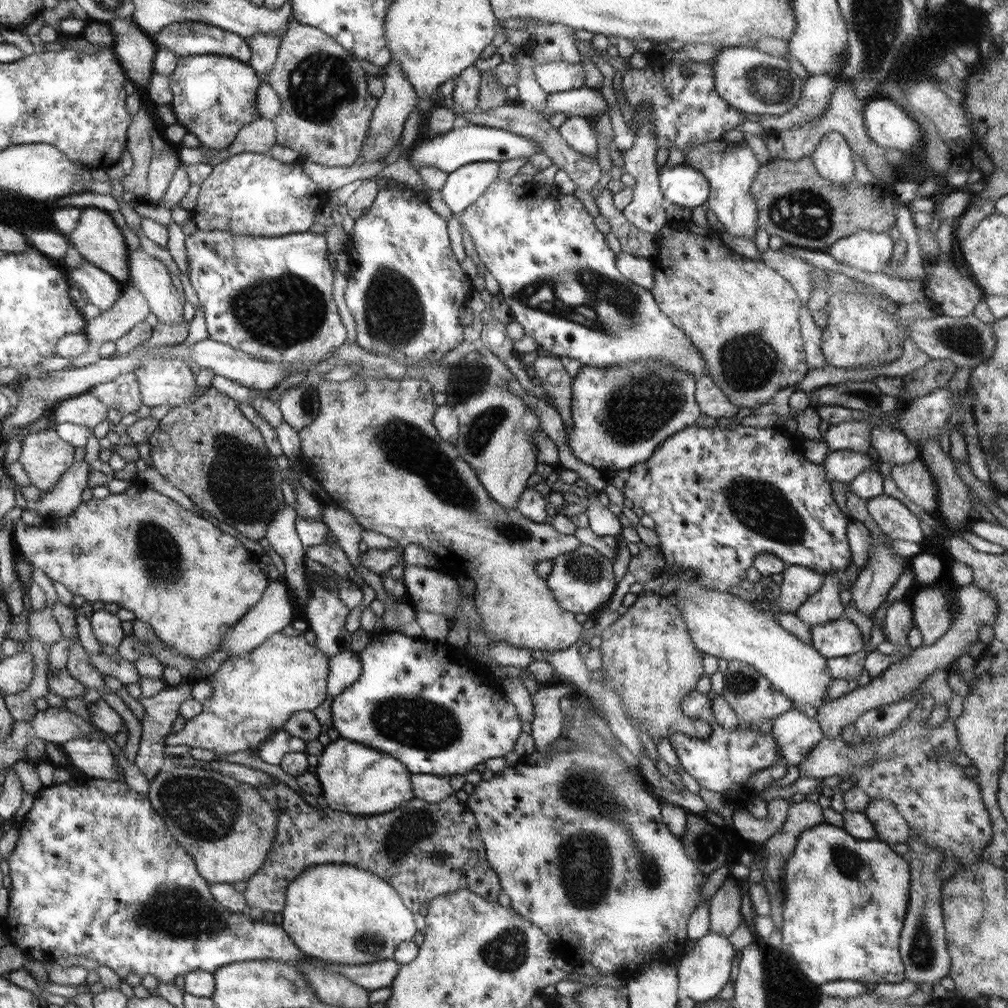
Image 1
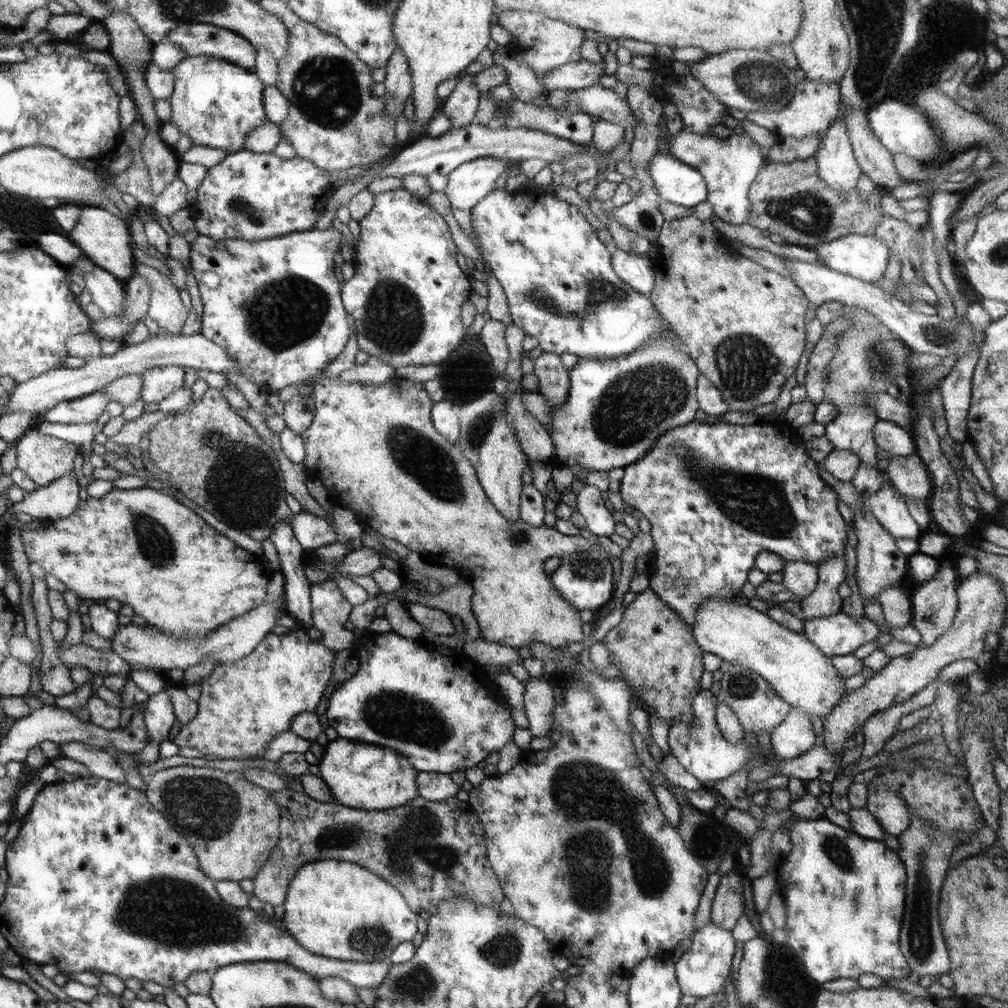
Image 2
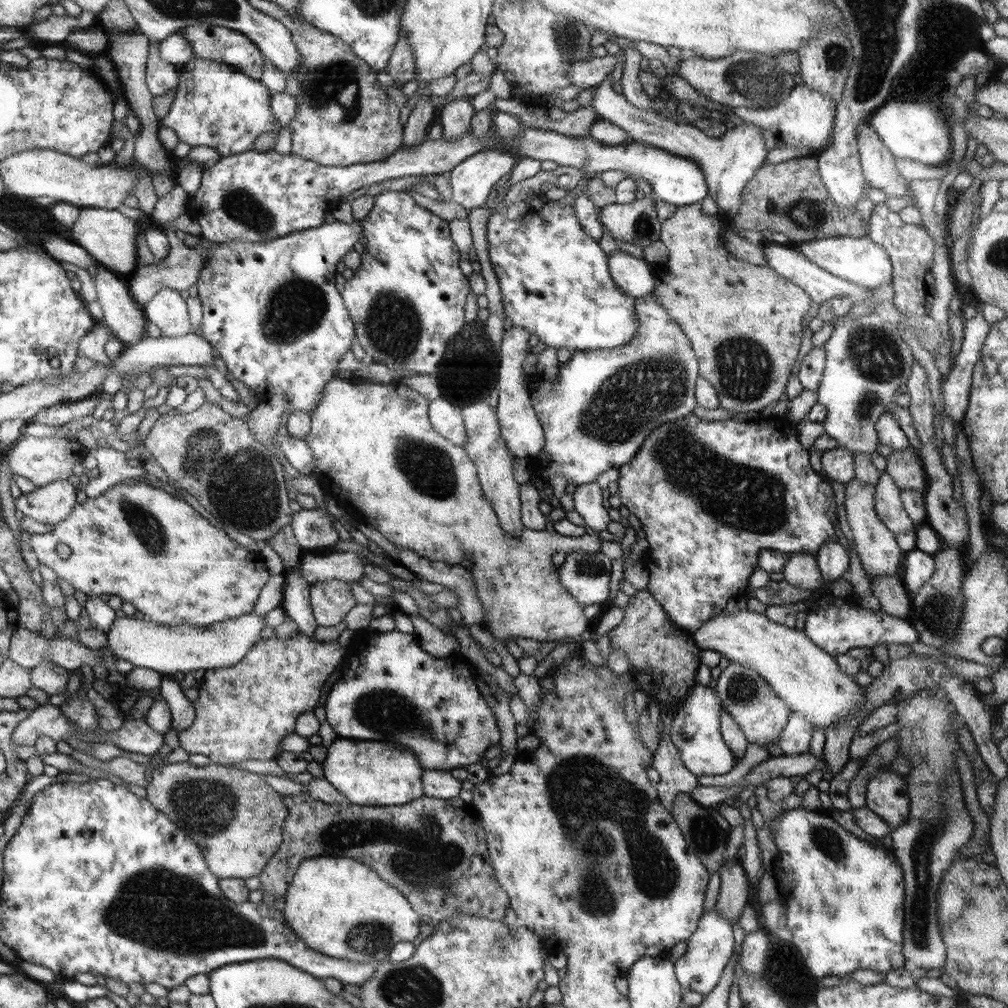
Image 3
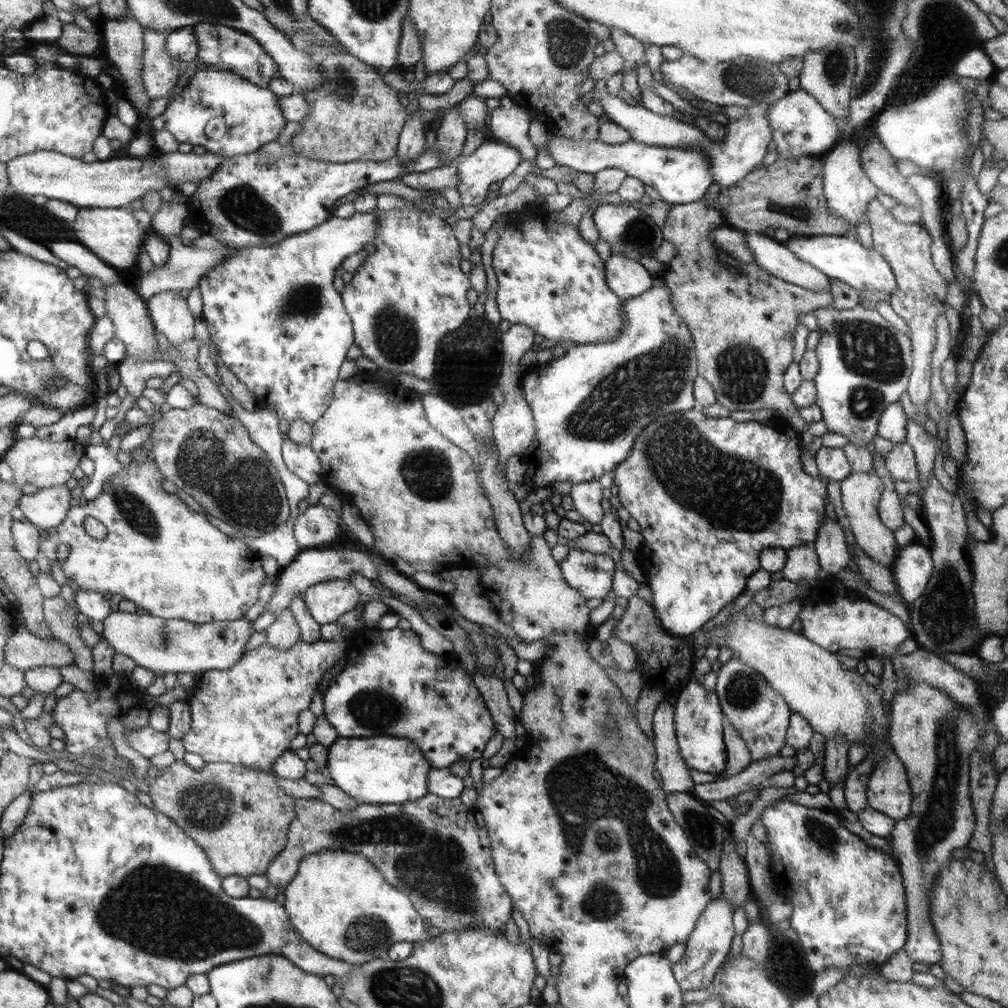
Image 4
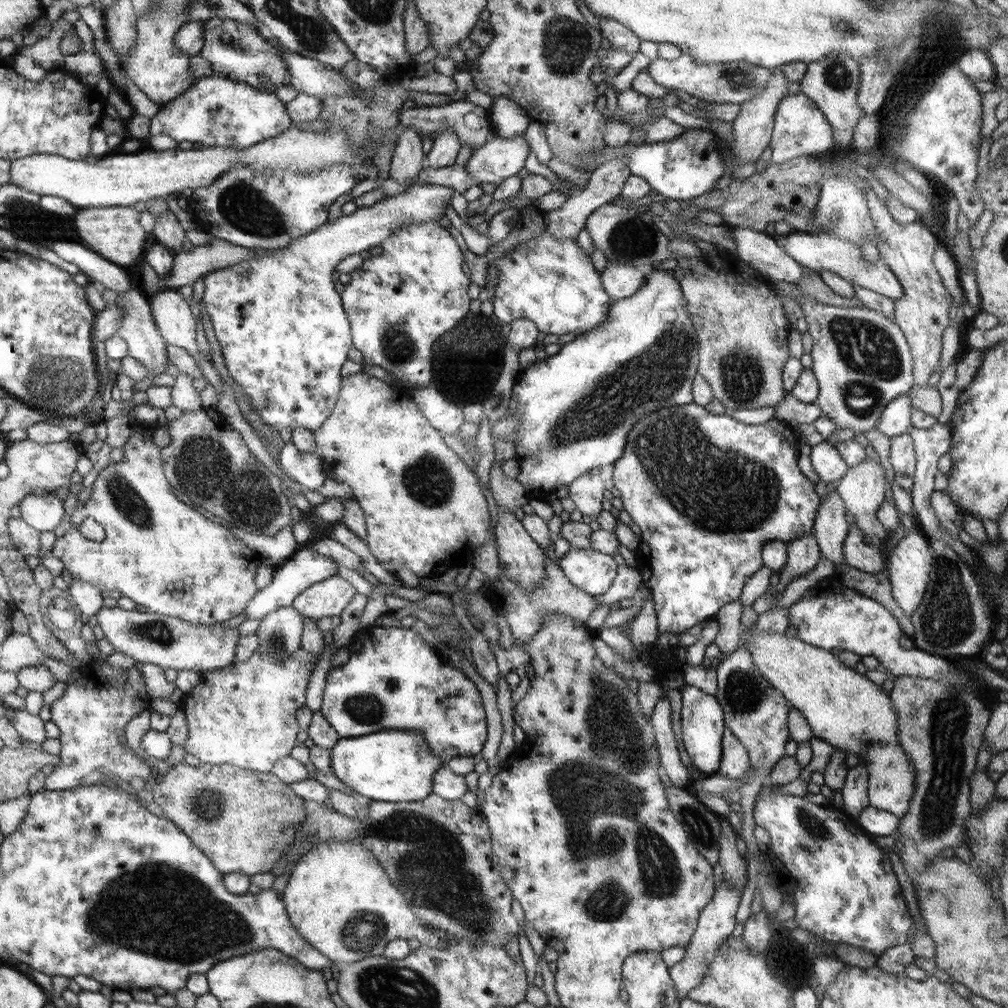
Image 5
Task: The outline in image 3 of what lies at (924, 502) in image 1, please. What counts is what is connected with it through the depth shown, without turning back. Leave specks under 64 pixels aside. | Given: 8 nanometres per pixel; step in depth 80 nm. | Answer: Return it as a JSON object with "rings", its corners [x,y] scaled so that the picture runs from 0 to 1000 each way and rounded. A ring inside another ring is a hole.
{"rings":[[[903,443],[886,447],[878,467],[887,475],[891,484],[903,484],[914,489],[919,484],[919,469],[913,452]]]}

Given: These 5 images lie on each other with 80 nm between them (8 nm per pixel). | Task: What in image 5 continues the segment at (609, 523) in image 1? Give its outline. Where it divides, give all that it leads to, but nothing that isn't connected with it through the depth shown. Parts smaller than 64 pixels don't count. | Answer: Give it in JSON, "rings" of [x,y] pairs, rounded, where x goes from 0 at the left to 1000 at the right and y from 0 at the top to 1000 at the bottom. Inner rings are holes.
{"rings":[[[595,465],[584,466],[563,481],[563,494],[571,501],[571,506],[589,514],[599,504],[597,497],[600,496],[599,488],[602,485],[596,467]]]}

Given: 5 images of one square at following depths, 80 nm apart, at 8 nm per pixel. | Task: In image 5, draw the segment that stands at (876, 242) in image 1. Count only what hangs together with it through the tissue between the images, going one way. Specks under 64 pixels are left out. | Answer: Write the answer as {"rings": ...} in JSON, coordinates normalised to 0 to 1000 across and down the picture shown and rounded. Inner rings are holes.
{"rings":[[[787,229],[782,234],[770,234],[766,233],[770,242],[774,246],[778,247],[778,250],[785,254],[790,260],[793,260],[796,264],[800,264],[808,269],[813,269],[814,266],[823,268],[835,274],[843,282],[848,280],[849,282],[856,284],[857,286],[874,292],[878,295],[885,297],[885,299],[893,299],[893,296],[897,295],[897,288],[891,275],[882,267],[875,258],[871,258],[870,261],[861,261],[855,255],[853,244],[845,243],[841,239],[837,239],[833,236],[827,236],[824,233],[813,231],[812,233],[806,233],[798,230]]]}

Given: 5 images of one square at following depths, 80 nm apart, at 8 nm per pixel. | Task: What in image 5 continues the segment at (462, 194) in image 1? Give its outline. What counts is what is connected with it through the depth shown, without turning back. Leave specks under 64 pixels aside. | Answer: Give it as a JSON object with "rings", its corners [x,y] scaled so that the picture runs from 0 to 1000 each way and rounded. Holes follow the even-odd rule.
{"rings":[[[489,133],[468,156],[463,159],[462,171],[470,176],[470,184],[459,194],[470,200],[479,192],[477,182],[496,184],[508,175],[514,175],[520,167],[524,152],[524,140],[520,134],[500,137]]]}

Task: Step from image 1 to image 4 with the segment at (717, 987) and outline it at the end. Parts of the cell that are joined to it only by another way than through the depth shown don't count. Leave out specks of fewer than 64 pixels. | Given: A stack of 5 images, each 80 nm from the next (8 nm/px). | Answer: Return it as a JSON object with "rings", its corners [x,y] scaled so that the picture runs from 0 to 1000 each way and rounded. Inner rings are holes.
{"rings":[[[716,887],[704,894],[696,905],[688,926],[680,935],[681,942],[677,951],[667,957],[667,964],[678,985],[702,980],[714,957],[722,952],[726,931],[730,927],[726,914],[728,907],[727,897],[723,896],[721,891],[716,890]]]}

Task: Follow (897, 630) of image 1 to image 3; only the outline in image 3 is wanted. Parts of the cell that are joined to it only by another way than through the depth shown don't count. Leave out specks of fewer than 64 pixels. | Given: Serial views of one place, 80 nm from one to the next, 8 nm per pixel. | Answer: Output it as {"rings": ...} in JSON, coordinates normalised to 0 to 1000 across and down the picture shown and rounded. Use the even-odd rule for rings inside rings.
{"rings":[[[871,570],[864,573],[864,584],[874,603],[881,609],[898,614],[905,606],[904,591],[892,571]]]}

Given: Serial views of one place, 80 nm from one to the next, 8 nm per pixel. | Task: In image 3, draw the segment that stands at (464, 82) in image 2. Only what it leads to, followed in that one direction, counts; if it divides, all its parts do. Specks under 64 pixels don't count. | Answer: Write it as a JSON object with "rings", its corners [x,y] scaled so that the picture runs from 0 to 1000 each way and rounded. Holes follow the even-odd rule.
{"rings":[[[468,96],[449,97],[439,105],[437,111],[438,138],[454,139],[467,129],[467,119],[471,114],[467,104]]]}

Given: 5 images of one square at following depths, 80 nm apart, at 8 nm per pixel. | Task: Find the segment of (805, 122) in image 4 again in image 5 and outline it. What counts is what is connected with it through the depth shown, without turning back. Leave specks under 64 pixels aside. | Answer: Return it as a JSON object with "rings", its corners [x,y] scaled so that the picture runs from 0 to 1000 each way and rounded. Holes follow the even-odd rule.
{"rings":[[[796,91],[782,92],[772,104],[769,115],[769,138],[766,142],[766,162],[775,163],[794,155],[808,155],[828,147],[826,129],[821,118],[812,109],[806,99]]]}

